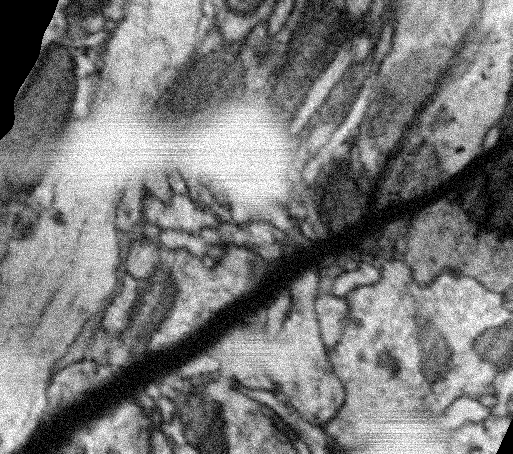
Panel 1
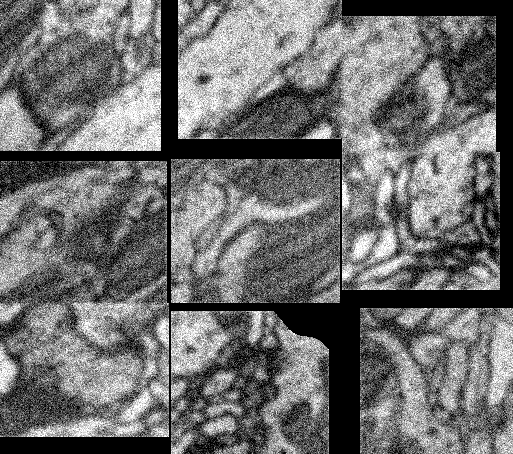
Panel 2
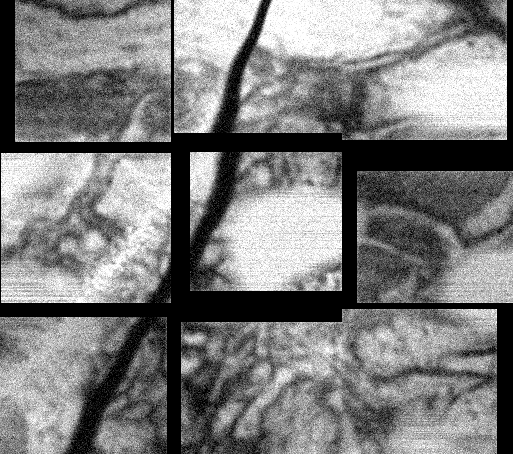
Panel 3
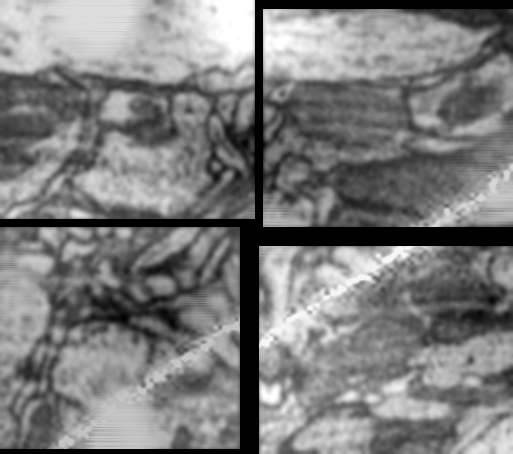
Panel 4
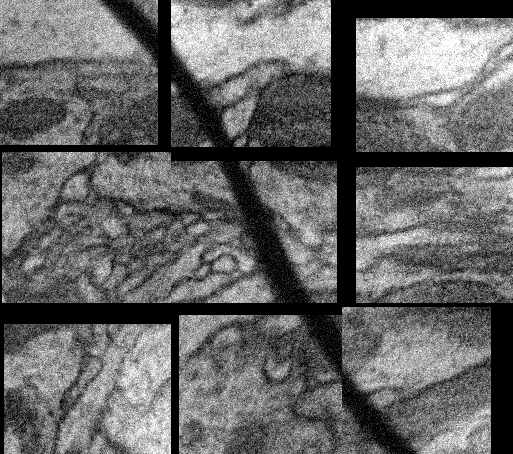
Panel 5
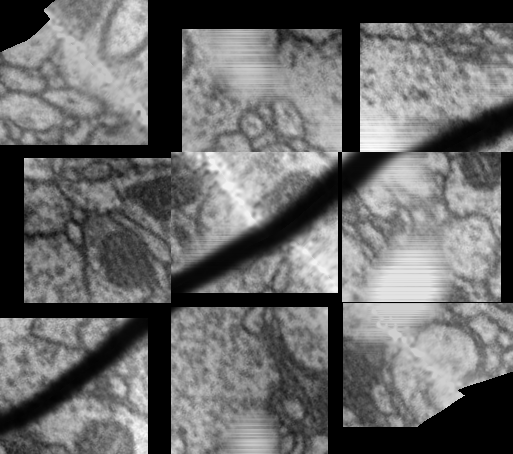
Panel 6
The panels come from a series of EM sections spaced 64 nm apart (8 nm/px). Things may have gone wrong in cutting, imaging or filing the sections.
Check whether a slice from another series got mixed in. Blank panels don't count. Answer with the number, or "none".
6

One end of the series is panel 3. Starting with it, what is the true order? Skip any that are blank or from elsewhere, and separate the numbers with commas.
3, 2, 4, 1, 5

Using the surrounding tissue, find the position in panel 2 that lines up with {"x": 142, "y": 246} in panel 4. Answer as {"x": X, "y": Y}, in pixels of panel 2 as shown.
{"x": 504, "y": 312}

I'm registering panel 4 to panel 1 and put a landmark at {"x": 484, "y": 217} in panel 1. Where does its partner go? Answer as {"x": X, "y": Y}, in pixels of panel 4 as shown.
{"x": 383, "y": 451}

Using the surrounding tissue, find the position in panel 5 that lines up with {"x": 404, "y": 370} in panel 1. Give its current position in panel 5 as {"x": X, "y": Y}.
{"x": 196, "y": 453}

